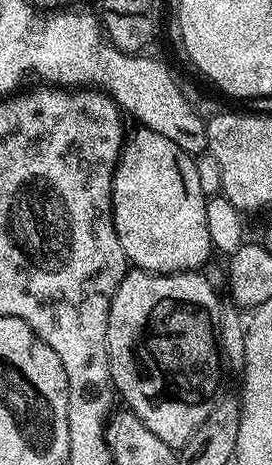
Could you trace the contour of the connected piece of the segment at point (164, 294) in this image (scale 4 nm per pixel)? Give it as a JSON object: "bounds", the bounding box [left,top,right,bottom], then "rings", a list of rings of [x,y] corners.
{"bounds":[107,268,223,448],"rings":[[[138,268],[128,269],[127,275],[121,280],[117,292],[111,301],[109,308],[109,324],[107,325],[107,355],[111,365],[111,382],[114,384],[118,397],[127,401],[126,409],[135,414],[161,440],[172,448],[182,448],[193,436],[193,432],[209,416],[211,407],[216,401],[215,393],[219,390],[219,321],[223,314],[219,311],[219,298],[215,290],[202,278],[199,272],[184,272],[181,274],[153,274]]]}

